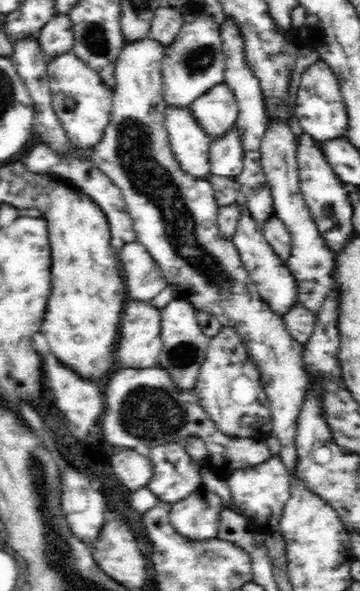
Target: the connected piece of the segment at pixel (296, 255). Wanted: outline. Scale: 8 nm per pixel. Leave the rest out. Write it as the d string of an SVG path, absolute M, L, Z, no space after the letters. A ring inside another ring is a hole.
M267 117L267 120L259 153L261 165L273 196L275 214L286 225L292 238L291 254L287 258L286 265L299 286L298 303L316 314L334 288L335 253L326 245L324 237L313 222L299 187L297 136L292 133L288 123L270 120L270 117Z

